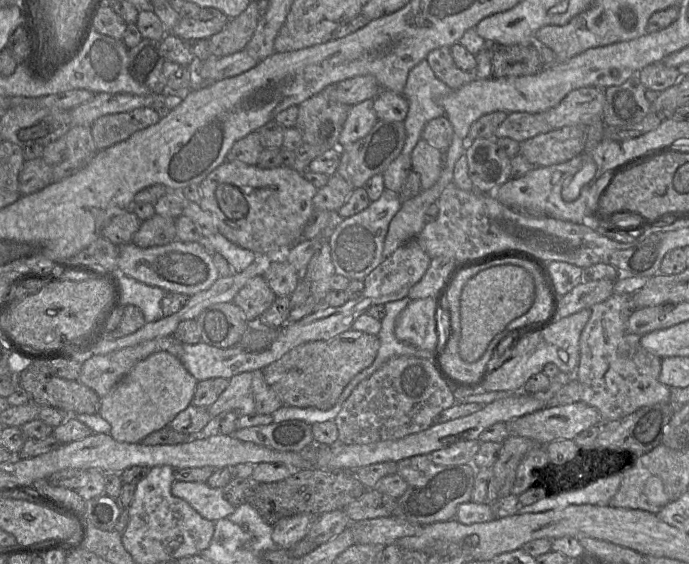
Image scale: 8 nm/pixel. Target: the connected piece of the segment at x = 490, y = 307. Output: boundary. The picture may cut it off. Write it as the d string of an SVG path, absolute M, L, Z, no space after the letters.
M494 266L469 279L460 297L461 335L458 349L461 359L467 363L478 361L491 340L503 331L507 324L527 313L534 298L534 279L527 270L519 266Z

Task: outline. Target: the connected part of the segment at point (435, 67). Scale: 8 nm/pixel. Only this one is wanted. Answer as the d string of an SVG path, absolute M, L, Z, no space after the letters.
M443 46L430 51L426 60L436 77L452 89L458 89L474 79L473 74L458 68L451 47Z

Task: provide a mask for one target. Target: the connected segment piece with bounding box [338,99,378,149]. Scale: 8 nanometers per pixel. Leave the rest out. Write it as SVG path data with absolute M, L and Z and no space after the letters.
M367 99L350 107L338 139L340 149L348 147L366 136L378 121L373 101L373 99Z

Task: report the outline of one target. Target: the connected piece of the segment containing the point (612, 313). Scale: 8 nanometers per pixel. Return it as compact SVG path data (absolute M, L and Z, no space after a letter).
M612 294L607 300L595 304L583 328L580 340L580 360L574 374L584 387L586 404L596 408L601 415L601 423L613 421L638 410L641 407L670 402L670 387L659 381L662 358L644 349L641 336L628 333L628 318L631 314L631 295Z

